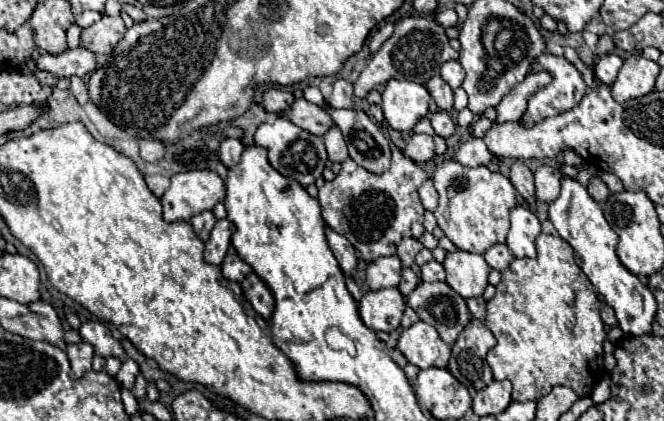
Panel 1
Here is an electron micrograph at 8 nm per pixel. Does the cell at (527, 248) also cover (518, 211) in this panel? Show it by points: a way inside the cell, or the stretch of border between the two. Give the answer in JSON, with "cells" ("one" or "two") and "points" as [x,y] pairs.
{"cells":"one","points":[[522,241]]}

